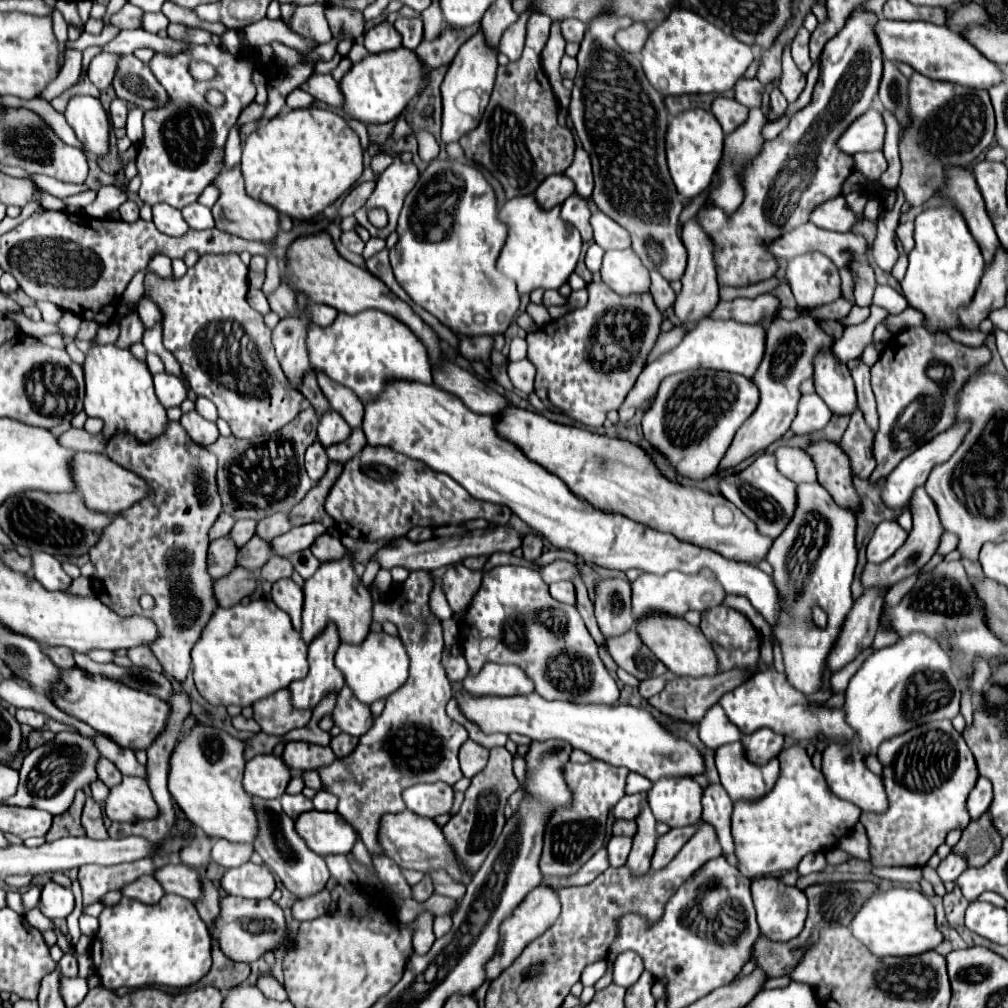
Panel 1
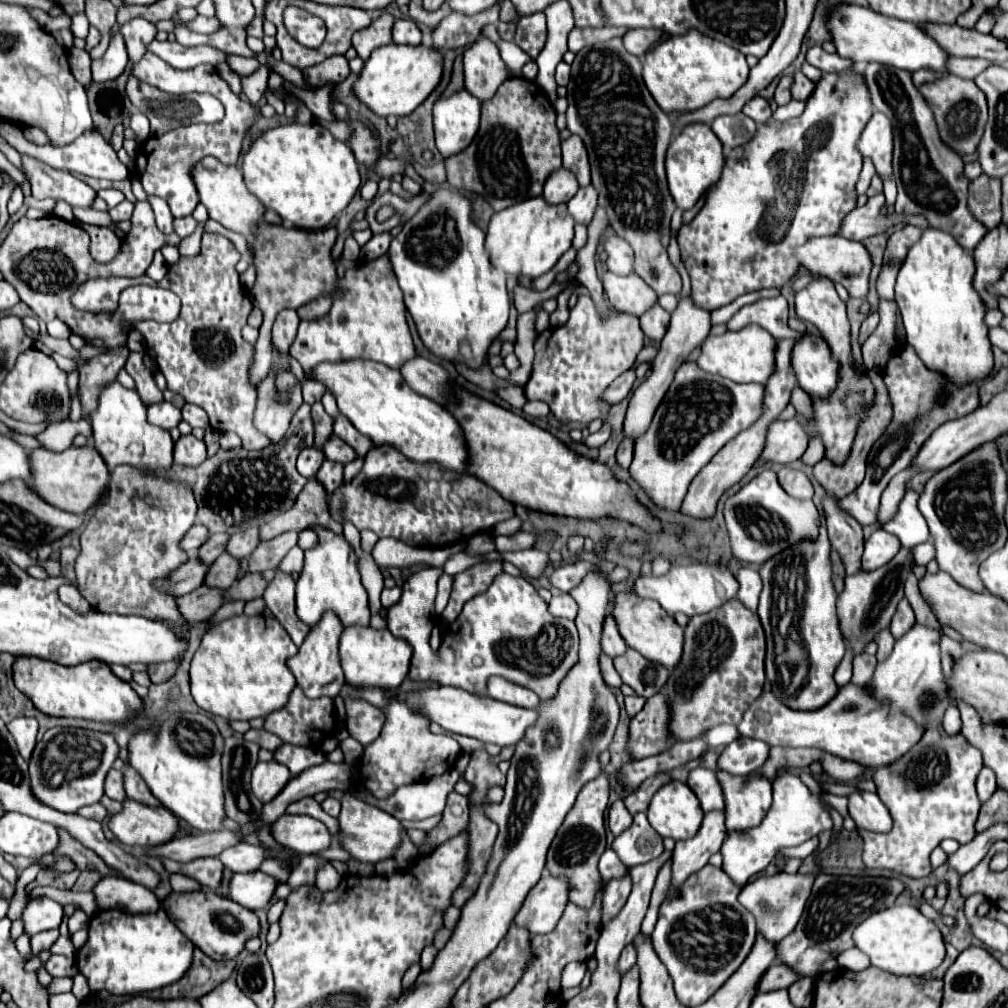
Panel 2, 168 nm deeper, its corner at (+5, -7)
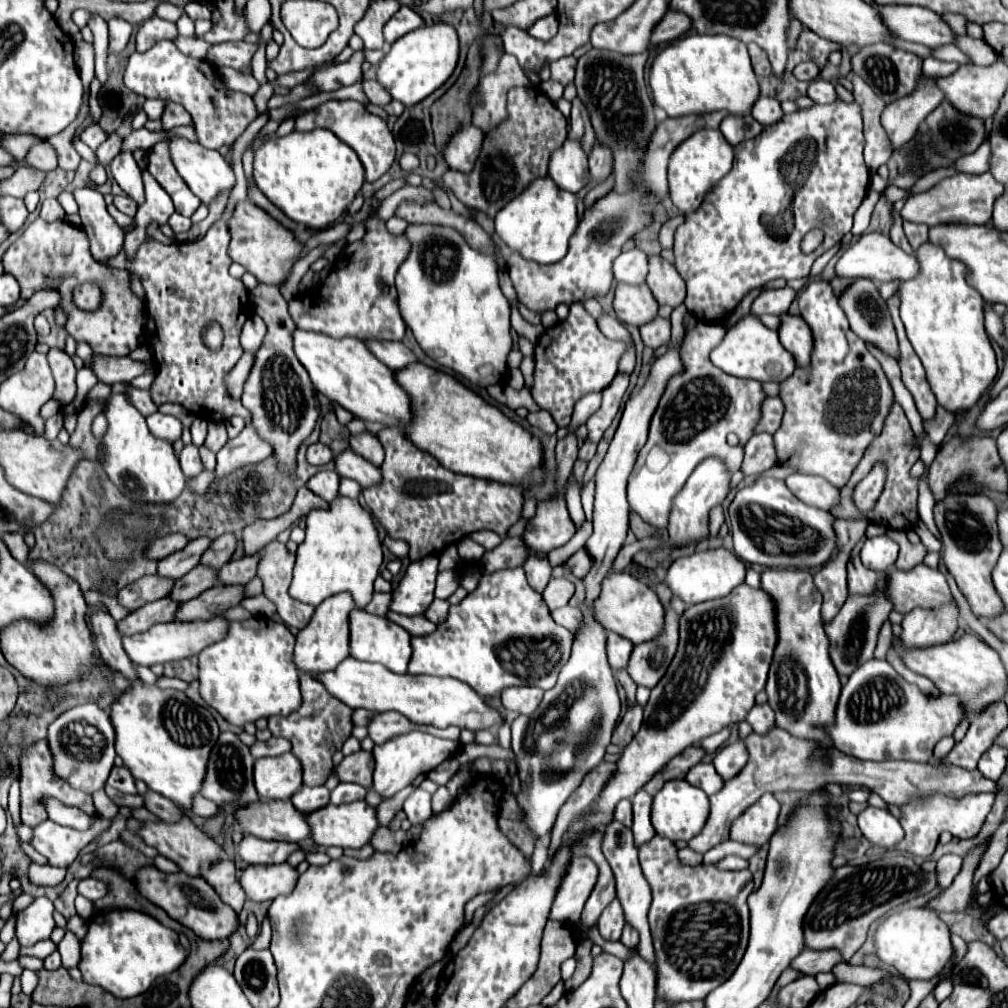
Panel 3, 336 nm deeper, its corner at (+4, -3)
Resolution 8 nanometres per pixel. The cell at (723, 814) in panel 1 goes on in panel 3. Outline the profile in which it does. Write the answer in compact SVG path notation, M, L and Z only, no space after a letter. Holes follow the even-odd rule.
M697 763L695 767L691 767L685 775L685 779L693 785L697 785L699 789L703 789L707 795L715 795L717 791L721 791L721 787L725 785L725 781L721 779L721 775L715 771L713 763Z

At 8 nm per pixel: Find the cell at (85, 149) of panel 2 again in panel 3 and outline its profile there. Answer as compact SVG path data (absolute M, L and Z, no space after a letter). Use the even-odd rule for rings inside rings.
M119 153L111 161L111 173L117 185L139 205L143 203L143 181L141 181L141 169L133 159L133 153Z

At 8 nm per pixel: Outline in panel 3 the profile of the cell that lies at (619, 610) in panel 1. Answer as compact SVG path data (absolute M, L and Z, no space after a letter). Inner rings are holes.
M609 633L607 635L607 655L609 655L609 665L613 669L621 669L627 665L627 659L633 651L633 643L615 635L615 633Z

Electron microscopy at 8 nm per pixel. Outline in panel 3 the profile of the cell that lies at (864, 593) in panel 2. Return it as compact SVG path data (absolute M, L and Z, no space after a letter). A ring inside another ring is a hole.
M883 573L873 593L849 595L841 611L827 623L827 635L831 639L831 661L835 663L839 675L851 675L859 665L863 665L873 657L881 625L889 619L889 613L893 611L893 603L887 595L887 587L889 587L889 575Z

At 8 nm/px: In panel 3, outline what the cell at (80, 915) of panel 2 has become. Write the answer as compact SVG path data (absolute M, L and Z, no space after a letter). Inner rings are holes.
M66 932L65 936L57 946L61 955L62 966L65 969L77 967L80 959L80 940L71 932Z

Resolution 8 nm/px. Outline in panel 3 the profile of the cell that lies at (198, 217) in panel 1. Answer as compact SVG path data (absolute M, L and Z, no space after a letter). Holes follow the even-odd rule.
M173 213L173 215L169 217L169 225L171 225L171 229L173 229L175 233L185 233L185 231L191 229L191 219L189 219L189 217L183 217L183 215L179 215L179 213Z

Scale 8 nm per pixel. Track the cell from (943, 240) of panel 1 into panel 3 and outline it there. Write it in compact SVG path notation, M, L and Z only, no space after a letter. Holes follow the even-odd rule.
M925 241L915 251L915 257L919 261L919 273L913 279L903 281L899 291L901 321L907 329L907 337L915 353L925 367L927 381L937 397L937 403L945 405L953 413L957 409L971 409L975 401L989 389L997 375L997 357L985 331L985 301L981 293L967 283L967 267L957 259L949 259L943 247Z

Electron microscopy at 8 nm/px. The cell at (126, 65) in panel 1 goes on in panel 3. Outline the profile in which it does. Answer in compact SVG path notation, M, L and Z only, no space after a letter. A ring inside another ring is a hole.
M165 99L165 111L161 115L161 125L163 125L163 131L169 131L179 125L191 125L191 115L185 111L183 105Z

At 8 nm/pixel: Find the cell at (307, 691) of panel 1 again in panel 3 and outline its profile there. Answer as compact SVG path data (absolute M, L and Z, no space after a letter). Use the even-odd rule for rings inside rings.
M333 595L315 607L309 625L297 633L295 665L301 673L317 677L321 673L333 671L345 657L349 657L349 611L353 607L351 595Z

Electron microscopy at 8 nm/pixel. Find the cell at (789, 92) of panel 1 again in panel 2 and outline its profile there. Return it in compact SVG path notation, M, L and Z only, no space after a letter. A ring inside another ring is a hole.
M802 71L794 73L794 85L792 85L792 97L798 101L806 101L808 95L812 95L816 83L810 81Z

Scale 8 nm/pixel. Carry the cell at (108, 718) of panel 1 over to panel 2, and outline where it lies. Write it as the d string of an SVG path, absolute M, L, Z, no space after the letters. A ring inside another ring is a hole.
M16 657L12 669L14 669L14 685L26 697L30 697L30 701L34 703L34 707L38 707L38 711L46 715L56 715L56 717L64 715L64 717L82 717L82 719L94 719L104 723L120 723L126 719L126 715L134 711L134 707L142 707L142 699L136 695L136 691L126 681L116 677L108 667L108 663L90 661L90 663L80 663L78 667L62 667L58 663L50 663L38 657Z

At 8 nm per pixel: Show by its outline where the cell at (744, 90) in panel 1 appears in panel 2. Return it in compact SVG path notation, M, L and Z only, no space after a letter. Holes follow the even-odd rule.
M754 97L752 101L748 101L742 109L748 117L752 117L756 123L766 123L770 117L772 117L772 109L768 105L766 99L762 97Z

